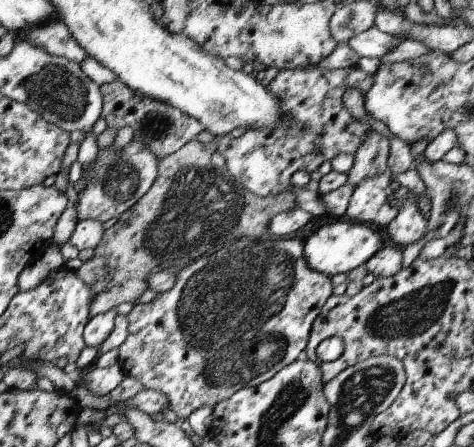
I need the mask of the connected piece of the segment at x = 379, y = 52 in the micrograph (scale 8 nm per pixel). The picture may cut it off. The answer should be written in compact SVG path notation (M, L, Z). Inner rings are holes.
M377 26L353 36L347 44L351 50L355 50L361 58L367 56L367 58L381 58L383 54L387 54L391 48L399 46L401 40L397 40L395 36L391 34L385 34L381 32Z

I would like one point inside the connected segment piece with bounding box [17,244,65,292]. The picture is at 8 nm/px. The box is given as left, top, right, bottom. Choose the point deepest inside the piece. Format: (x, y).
(31, 276)

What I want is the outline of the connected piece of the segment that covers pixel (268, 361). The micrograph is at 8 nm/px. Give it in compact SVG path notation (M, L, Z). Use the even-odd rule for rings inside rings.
M235 240L209 256L201 256L175 272L177 282L147 304L135 304L127 314L127 338L119 346L117 364L123 374L143 384L143 390L163 392L179 422L203 404L219 404L231 394L273 378L307 348L313 320L333 294L329 276L311 270L303 258L301 240Z

